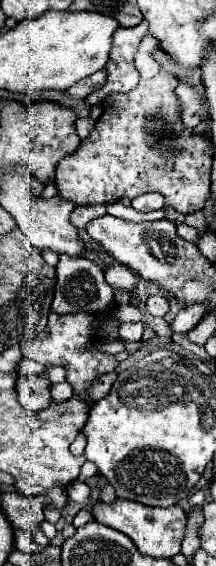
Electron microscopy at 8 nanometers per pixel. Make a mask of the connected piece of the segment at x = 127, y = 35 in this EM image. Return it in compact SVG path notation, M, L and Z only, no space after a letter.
M142 21L136 27L122 27L120 31L114 33L110 59L106 63L108 81L88 97L90 105L100 105L106 101L108 95L128 93L138 85L140 73L134 67L134 51L146 33L148 33L146 21Z

